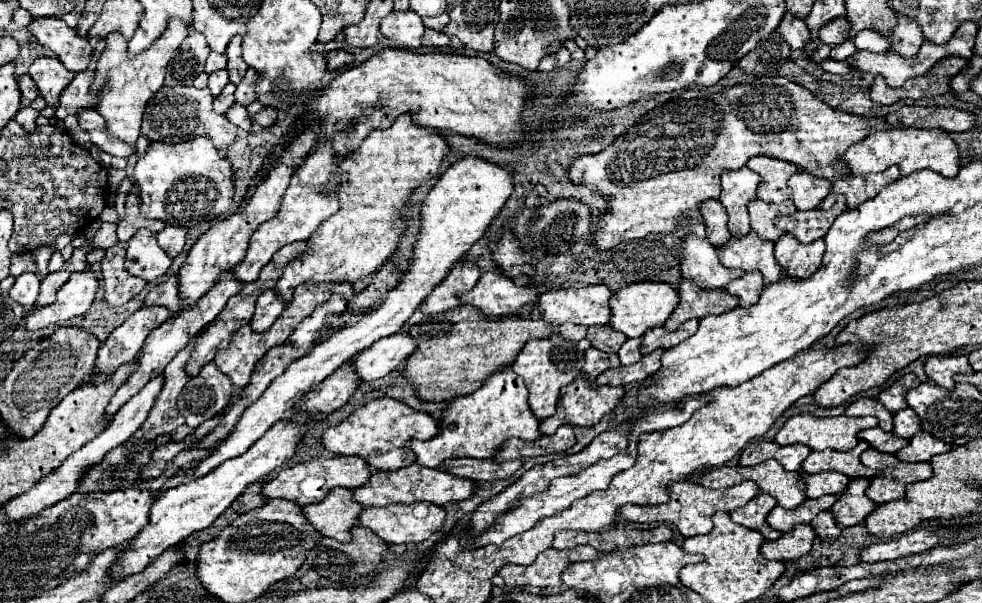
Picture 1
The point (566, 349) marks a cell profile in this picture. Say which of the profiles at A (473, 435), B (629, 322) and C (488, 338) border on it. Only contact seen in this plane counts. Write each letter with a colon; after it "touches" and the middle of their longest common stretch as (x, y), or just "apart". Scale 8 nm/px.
A: touches (527, 391)
B: apart
C: touches (528, 341)

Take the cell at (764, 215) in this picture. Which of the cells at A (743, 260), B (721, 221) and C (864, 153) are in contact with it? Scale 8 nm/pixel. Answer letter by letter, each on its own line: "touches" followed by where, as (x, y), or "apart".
A: touches (762, 237)
B: apart
C: apart

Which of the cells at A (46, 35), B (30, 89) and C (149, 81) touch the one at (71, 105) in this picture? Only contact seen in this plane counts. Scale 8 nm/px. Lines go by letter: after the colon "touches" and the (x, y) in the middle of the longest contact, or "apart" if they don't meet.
A: touches (86, 67)
B: apart
C: touches (91, 84)

